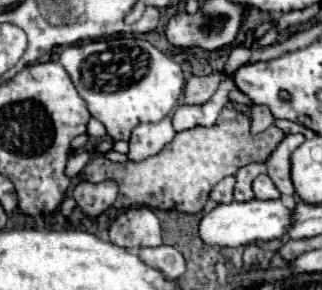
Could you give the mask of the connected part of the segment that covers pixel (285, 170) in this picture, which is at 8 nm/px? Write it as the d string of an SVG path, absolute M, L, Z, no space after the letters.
M291 134L287 136L279 148L269 156L269 160L265 162L267 166L267 174L269 178L275 182L277 190L281 194L289 194L293 196L295 190L293 190L293 182L291 182L291 154L295 148L299 148L301 144L305 142L305 136L303 134Z

